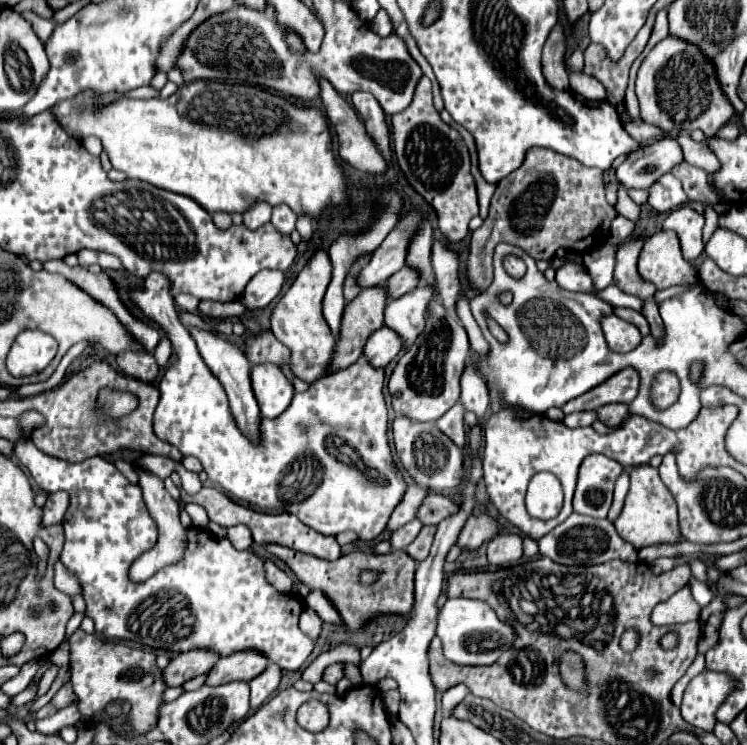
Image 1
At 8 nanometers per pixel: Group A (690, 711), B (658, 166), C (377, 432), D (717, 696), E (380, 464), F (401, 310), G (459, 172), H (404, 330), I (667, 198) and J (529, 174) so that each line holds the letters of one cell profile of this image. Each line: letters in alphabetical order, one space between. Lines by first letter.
A D
B
C E
F H
G
I
J

